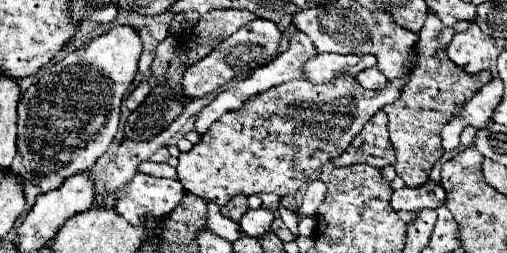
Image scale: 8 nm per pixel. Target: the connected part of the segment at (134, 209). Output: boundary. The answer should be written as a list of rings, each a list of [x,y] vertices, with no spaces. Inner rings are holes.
[[[137,173],[117,195],[117,211],[129,223],[143,223],[149,237],[157,237],[157,221],[171,213],[173,205],[181,201],[185,189],[175,179],[157,179]]]

